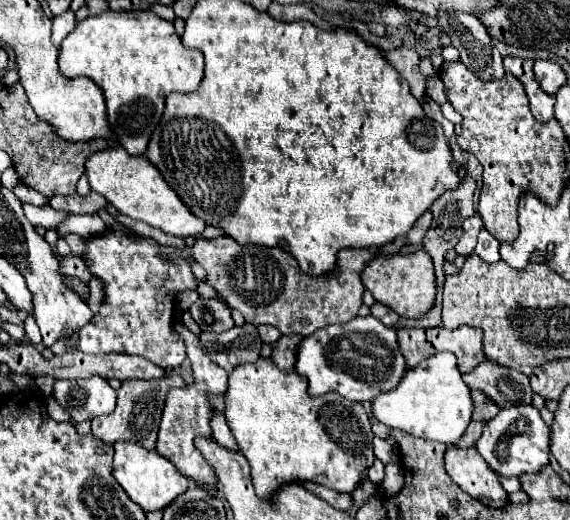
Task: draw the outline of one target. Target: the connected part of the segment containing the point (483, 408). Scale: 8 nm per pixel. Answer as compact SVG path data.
M472 390L472 398L474 398L474 420L490 420L500 412L500 406L492 406L492 402L484 398L484 394Z

